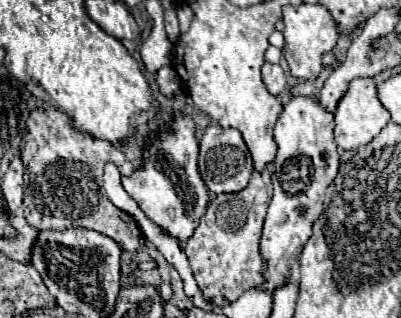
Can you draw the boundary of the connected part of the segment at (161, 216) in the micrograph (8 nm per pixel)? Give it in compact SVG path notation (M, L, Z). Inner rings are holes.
M180 115L174 117L170 127L162 133L150 139L150 145L144 149L144 167L134 171L130 177L122 177L122 185L126 189L126 193L138 201L140 209L154 221L158 223L164 231L168 231L172 237L180 239L180 241L188 241L190 235L194 233L200 217L206 211L208 205L208 187L204 185L200 173L198 173L198 141L194 137L194 121L188 115Z

